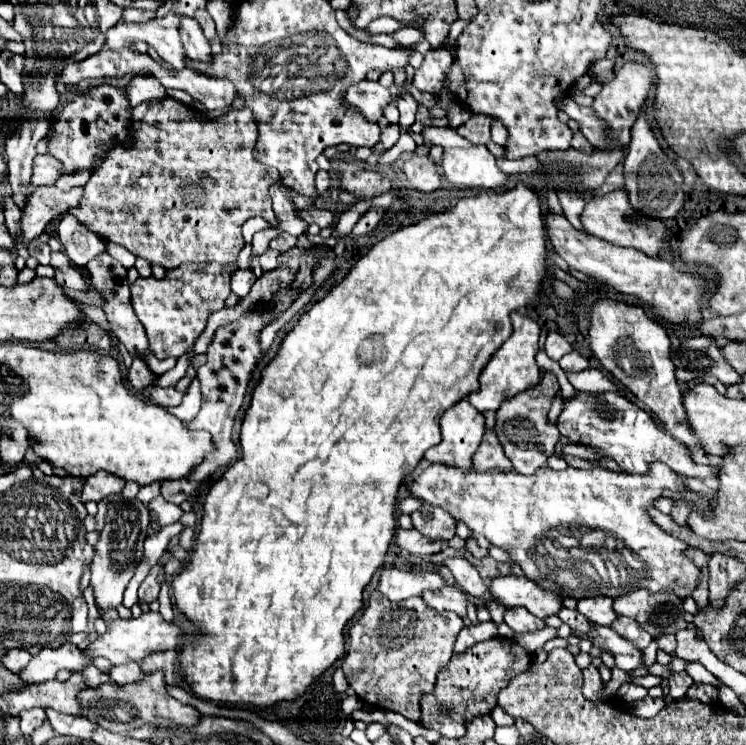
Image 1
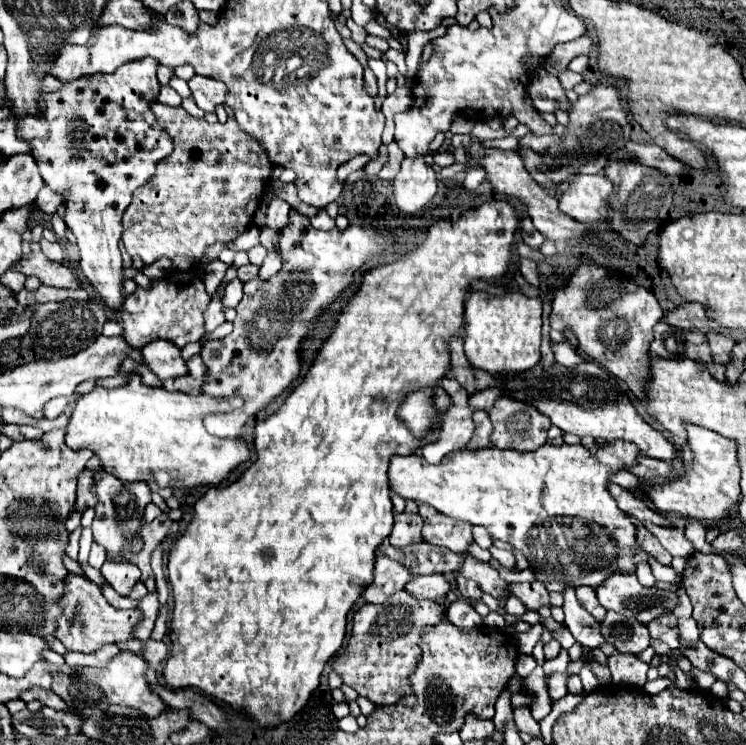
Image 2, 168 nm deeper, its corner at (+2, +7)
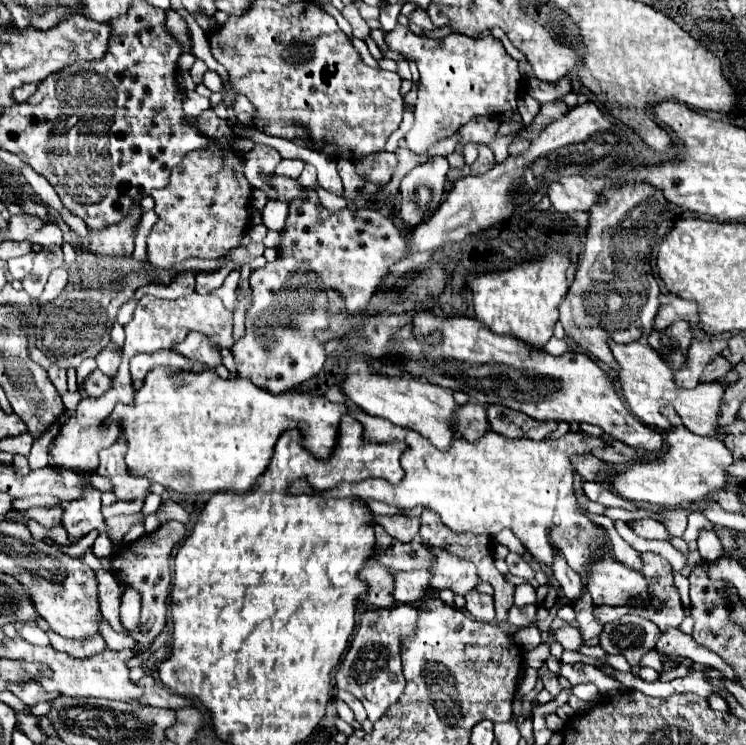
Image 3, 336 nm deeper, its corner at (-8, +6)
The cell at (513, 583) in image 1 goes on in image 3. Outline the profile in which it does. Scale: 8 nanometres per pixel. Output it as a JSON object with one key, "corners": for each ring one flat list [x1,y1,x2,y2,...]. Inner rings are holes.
{"corners":[[434,548,436,564,432,568,432,588,448,588,454,594,466,594,478,584,478,572,470,560,458,558,456,554,450,554,446,550]]}

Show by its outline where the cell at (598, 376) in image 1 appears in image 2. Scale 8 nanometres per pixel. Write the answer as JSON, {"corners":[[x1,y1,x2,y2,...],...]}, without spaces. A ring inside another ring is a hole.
{"corners":[[550,341,550,349,552,349,552,353,554,353,554,359,556,359,560,365,564,365,564,367,568,367,568,365,578,365,578,363,584,361,584,359,576,353,576,349,572,349,568,343,554,343,554,341]]}

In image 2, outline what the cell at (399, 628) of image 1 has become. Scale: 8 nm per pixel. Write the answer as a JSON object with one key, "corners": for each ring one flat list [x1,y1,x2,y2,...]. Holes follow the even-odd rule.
{"corners":[[404,591,394,593,392,599,400,599,400,603,366,603,354,613,350,643,332,663,332,669,342,677,344,685,376,705,394,705,400,697,410,693,408,675,416,669,420,657,420,633,424,625,434,625,440,617,446,617,446,607,434,601,418,601]]}

